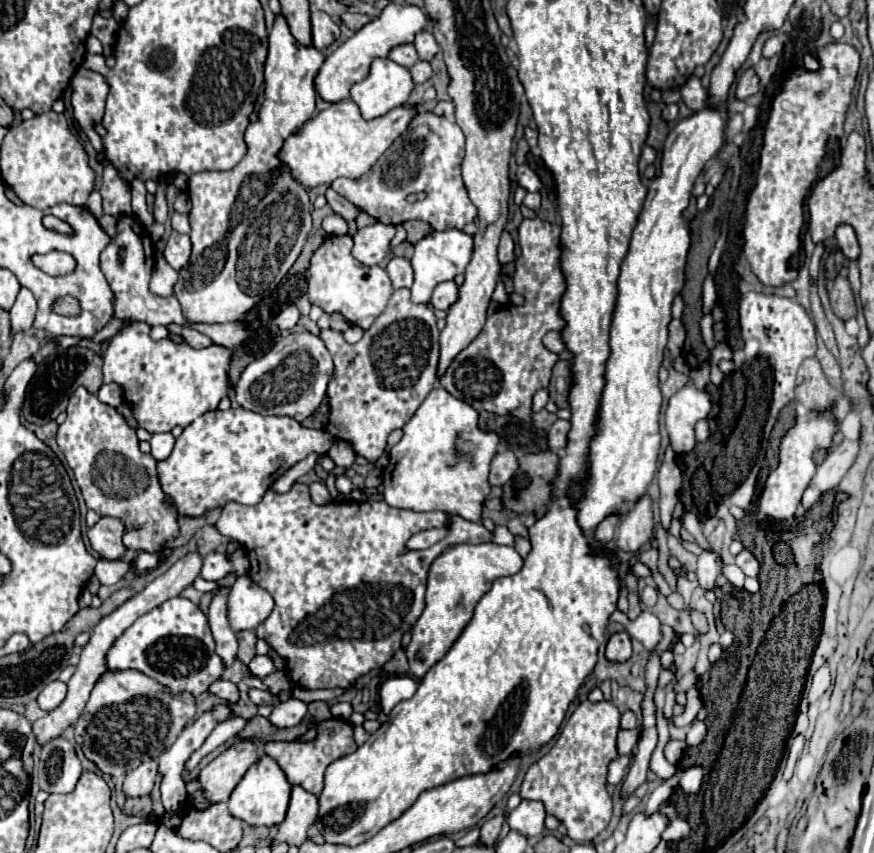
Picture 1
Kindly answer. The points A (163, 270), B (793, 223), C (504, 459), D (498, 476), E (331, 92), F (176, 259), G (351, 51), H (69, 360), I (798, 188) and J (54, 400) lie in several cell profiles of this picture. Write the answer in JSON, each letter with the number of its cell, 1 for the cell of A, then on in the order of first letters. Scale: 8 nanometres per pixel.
{"A":1,"B":2,"C":3,"D":3,"E":4,"F":5,"G":4,"H":6,"I":2,"J":6}

